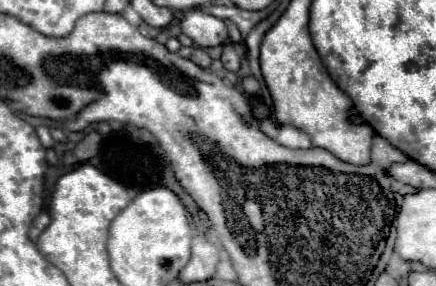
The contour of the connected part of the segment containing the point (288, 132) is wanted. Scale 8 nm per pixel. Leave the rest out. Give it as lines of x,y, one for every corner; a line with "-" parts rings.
280,125
280,135
276,137
276,141
290,149
308,149
312,139
308,133
304,133
294,125

